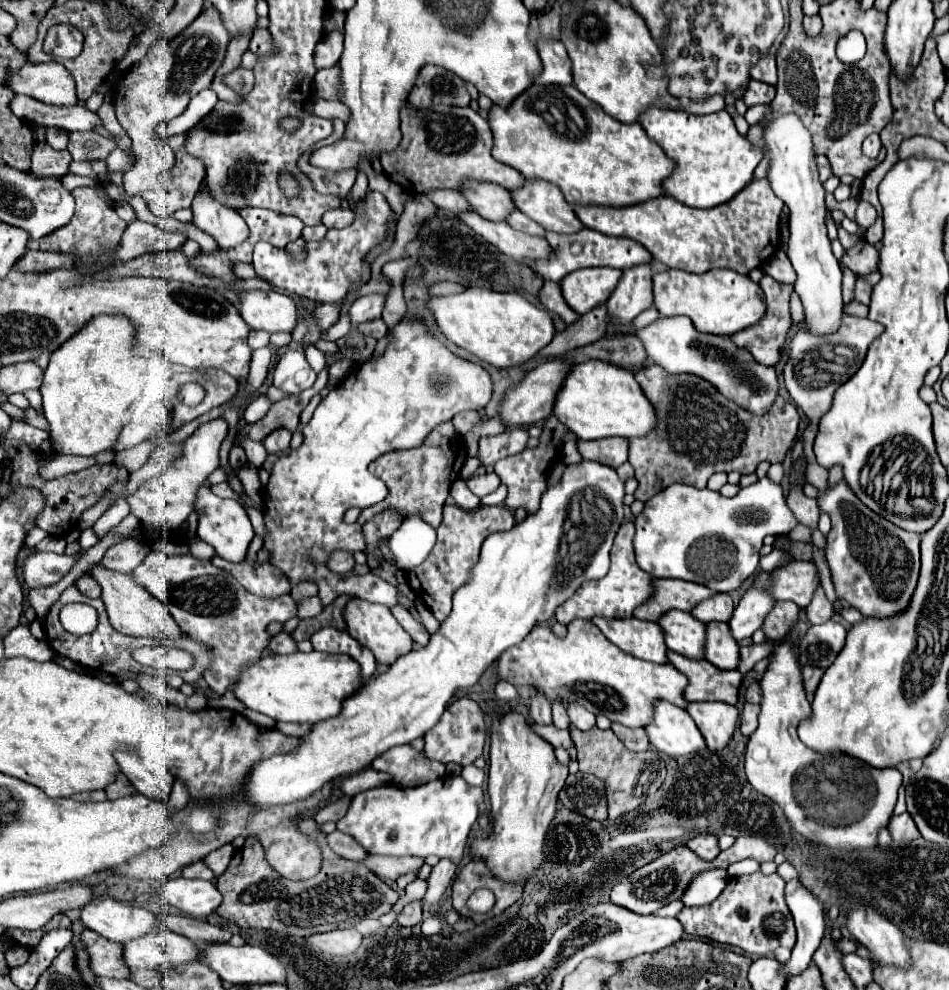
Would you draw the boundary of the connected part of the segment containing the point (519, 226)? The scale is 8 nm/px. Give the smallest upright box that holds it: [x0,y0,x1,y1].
[509,211,545,237]

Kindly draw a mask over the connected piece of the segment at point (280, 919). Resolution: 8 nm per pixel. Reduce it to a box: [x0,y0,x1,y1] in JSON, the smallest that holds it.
[217,816,399,937]

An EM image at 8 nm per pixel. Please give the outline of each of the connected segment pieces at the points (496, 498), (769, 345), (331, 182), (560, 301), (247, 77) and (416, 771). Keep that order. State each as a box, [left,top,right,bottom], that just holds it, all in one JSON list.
[[481,485,507,505],[731,275,793,365],[297,151,355,201],[539,281,581,325],[225,67,254,96],[373,745,445,787]]

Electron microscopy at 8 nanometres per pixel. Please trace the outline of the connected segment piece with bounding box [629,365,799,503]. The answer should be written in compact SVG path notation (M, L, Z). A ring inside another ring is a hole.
M647 365L635 373L635 379L657 409L657 429L647 437L629 439L629 463L639 481L635 499L643 503L671 485L671 467L673 483L689 483L697 489L705 489L707 479L717 471L739 471L747 475L755 473L761 461L781 463L797 437L797 407L781 395L771 411L759 417L727 401L713 385L695 375L675 375L673 379L673 375L665 373L659 365Z

